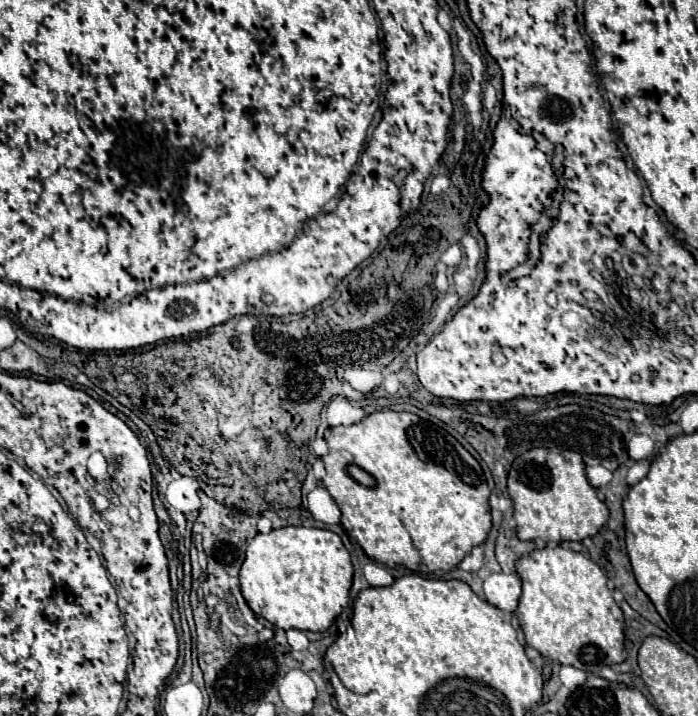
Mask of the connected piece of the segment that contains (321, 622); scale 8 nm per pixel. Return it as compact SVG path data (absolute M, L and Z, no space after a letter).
M281 527L249 541L239 581L247 605L275 627L325 631L349 605L353 565L337 533L313 527Z

